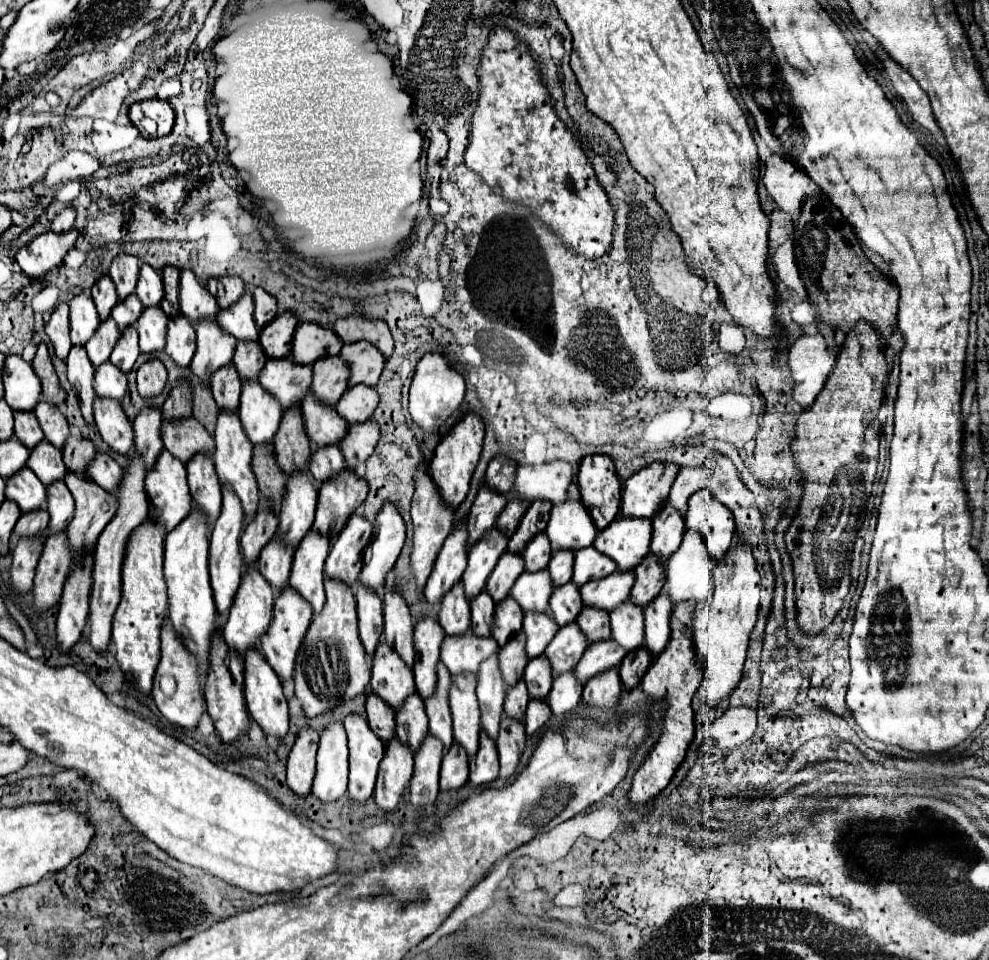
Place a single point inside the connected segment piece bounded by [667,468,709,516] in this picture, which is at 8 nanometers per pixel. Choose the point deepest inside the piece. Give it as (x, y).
(689, 480)

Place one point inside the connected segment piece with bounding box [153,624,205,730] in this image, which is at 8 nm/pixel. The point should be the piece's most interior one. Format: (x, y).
(184, 708)

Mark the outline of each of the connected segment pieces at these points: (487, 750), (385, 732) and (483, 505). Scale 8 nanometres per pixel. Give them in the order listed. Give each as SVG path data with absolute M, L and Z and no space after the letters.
M481 734L477 758L473 758L473 762L469 764L469 786L477 788L483 784L491 784L497 778L497 774L499 774L499 760L495 742L489 742L489 738Z
M373 692L367 698L367 722L369 728L377 734L377 738L389 746L389 742L395 738L395 714L381 702L381 698L373 696Z
M483 486L471 506L467 516L467 550L477 544L497 522L497 516L507 504L507 496L493 494L487 486Z

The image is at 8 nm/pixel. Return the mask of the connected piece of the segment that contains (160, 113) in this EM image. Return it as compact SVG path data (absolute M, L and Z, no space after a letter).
M145 100L145 102L137 102L131 106L129 110L129 118L131 122L141 130L141 134L145 138L151 138L143 126L141 126L141 118L151 118L157 122L157 134L159 136L167 136L173 132L173 124L175 124L175 112L173 108L169 106L169 102L163 102L163 100Z

